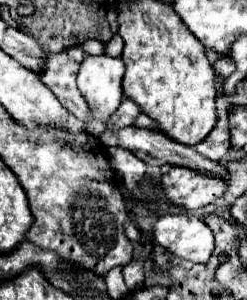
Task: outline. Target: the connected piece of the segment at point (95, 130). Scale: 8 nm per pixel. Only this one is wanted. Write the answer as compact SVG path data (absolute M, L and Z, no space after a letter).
M85 56L81 62L81 70L77 76L77 86L83 92L83 98L87 106L91 108L91 116L85 122L85 130L93 136L101 136L105 132L105 122L111 118L111 114L119 108L123 100L123 88L121 78L125 72L125 64L121 58L109 58L109 56Z

